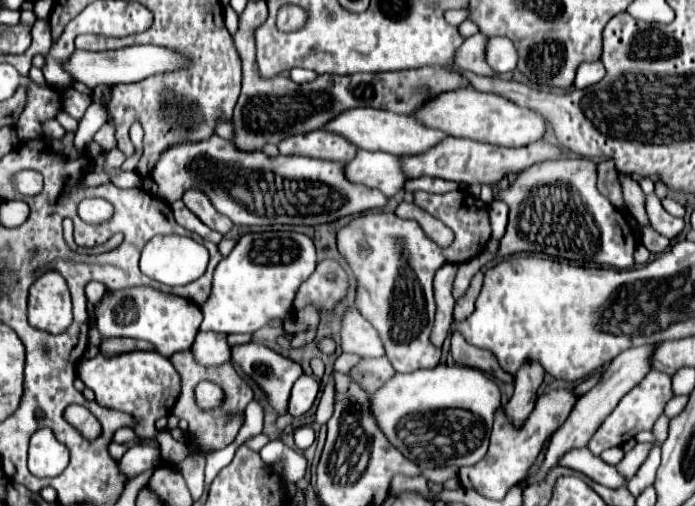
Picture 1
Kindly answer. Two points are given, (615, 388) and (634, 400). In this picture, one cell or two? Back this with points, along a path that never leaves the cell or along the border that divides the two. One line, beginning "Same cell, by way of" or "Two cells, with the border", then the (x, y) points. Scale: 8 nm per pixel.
Two cells, with the border (588, 447), (594, 434), (601, 427), (602, 422), (615, 410), (619, 401), (650, 373), (650, 370)

